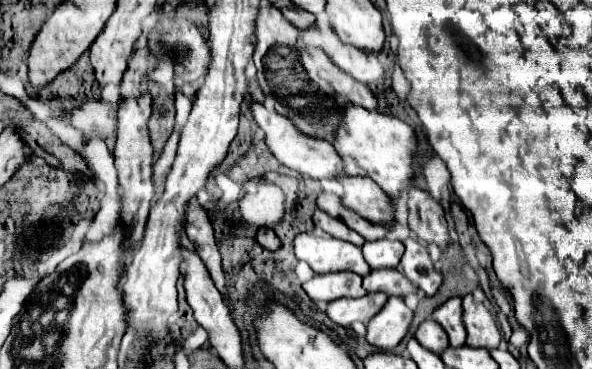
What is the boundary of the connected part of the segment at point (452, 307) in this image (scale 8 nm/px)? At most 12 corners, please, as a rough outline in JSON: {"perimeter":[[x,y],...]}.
{"perimeter":[[450,298],[432,312],[448,332],[450,346],[466,342],[462,298]]}

